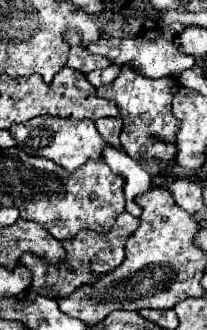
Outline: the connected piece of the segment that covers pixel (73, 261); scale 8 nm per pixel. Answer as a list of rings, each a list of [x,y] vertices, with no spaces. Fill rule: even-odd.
[[[122,213],[116,219],[110,233],[94,233],[94,231],[88,231],[88,229],[82,231],[76,237],[62,241],[66,257],[58,265],[52,265],[50,261],[46,261],[46,259],[42,259],[34,253],[24,253],[20,263],[30,267],[32,273],[34,273],[30,289],[34,289],[36,293],[48,295],[52,299],[58,299],[58,297],[68,297],[82,283],[98,281],[104,273],[110,273],[112,269],[116,269],[124,261],[124,243],[138,229],[138,225],[140,225],[140,221],[136,217],[132,217],[130,213]]]

